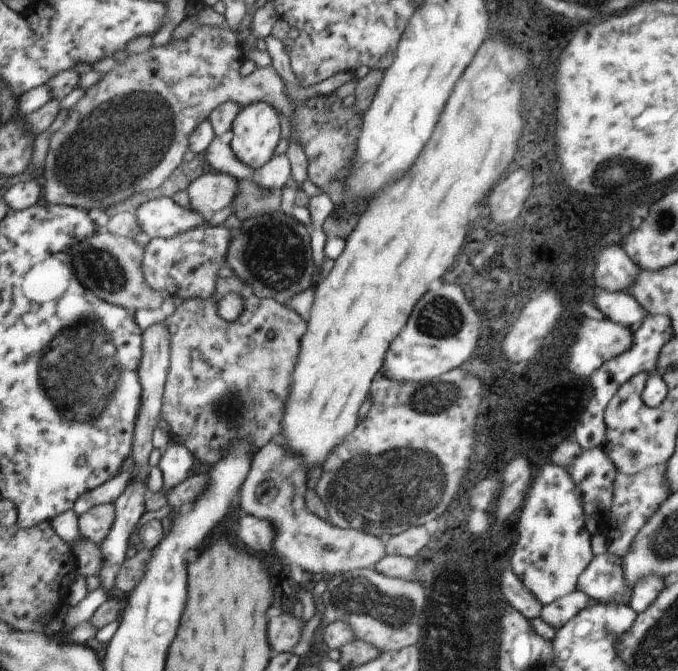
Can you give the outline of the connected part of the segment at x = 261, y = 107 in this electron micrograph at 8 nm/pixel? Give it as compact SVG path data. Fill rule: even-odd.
M257 102L241 108L241 112L235 116L231 124L231 132L233 132L233 138L229 146L233 154L253 170L263 168L275 156L275 144L279 142L279 118L275 114L275 108L271 108L271 104Z

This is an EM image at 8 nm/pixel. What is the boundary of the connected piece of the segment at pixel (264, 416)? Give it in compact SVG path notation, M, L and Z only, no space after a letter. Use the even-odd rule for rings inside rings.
M233 276L217 282L213 298L179 300L175 304L175 314L163 324L171 334L173 366L169 366L165 382L165 406L161 406L161 420L167 422L171 432L179 438L179 444L185 446L201 464L217 462L221 454L229 450L229 442L233 442L233 438L241 438L241 434L253 434L253 442L257 442L259 452L275 434L279 434L279 422L291 386L291 370L301 354L301 340L307 334L305 322L277 300L259 296L253 298L251 286ZM229 292L243 298L243 310L235 322L225 322L215 314L217 300Z

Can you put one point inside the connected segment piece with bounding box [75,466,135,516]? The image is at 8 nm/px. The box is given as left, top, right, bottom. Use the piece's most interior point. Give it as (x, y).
(107, 494)

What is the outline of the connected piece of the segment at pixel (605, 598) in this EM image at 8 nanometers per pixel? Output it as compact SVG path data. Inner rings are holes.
M609 552L597 554L577 578L575 590L583 592L599 606L629 606L631 588L623 576L623 558Z

